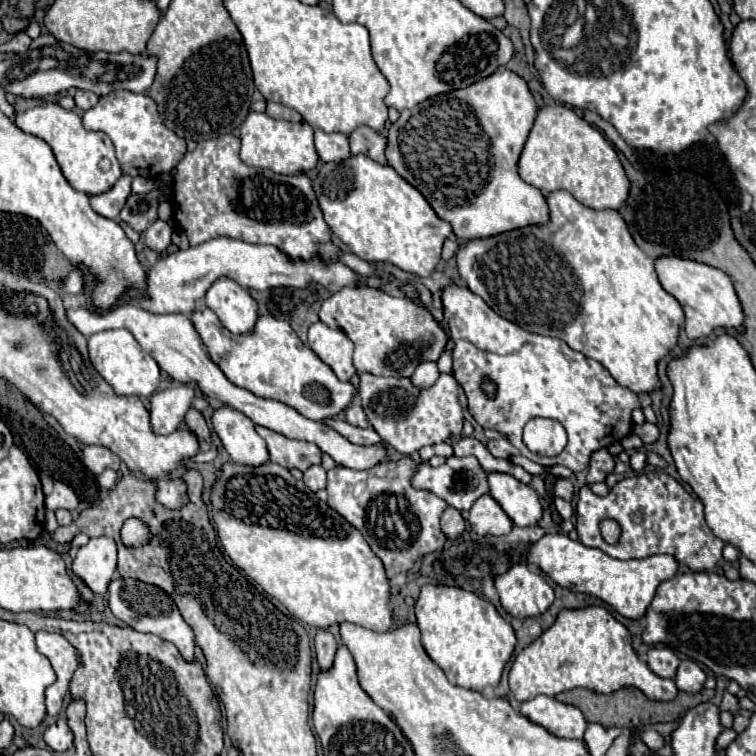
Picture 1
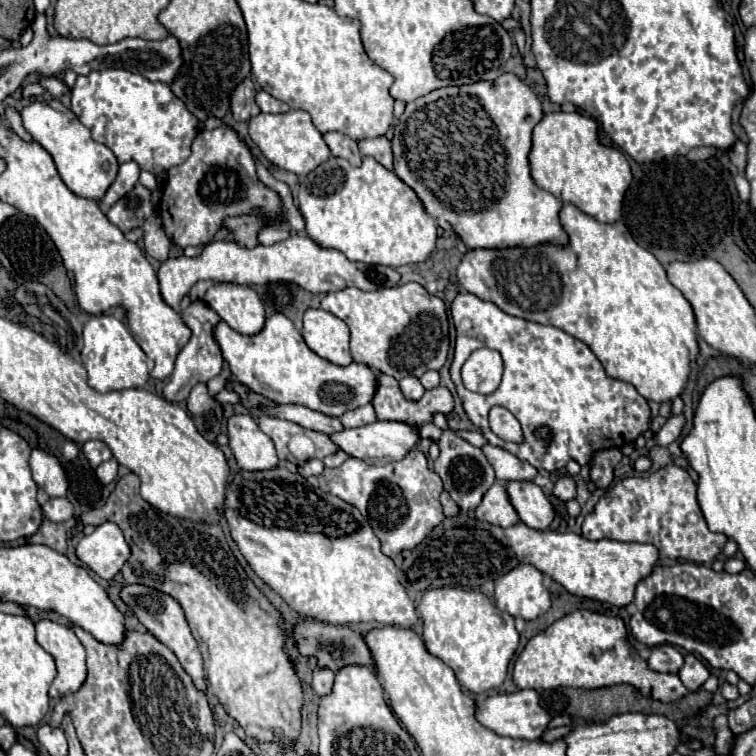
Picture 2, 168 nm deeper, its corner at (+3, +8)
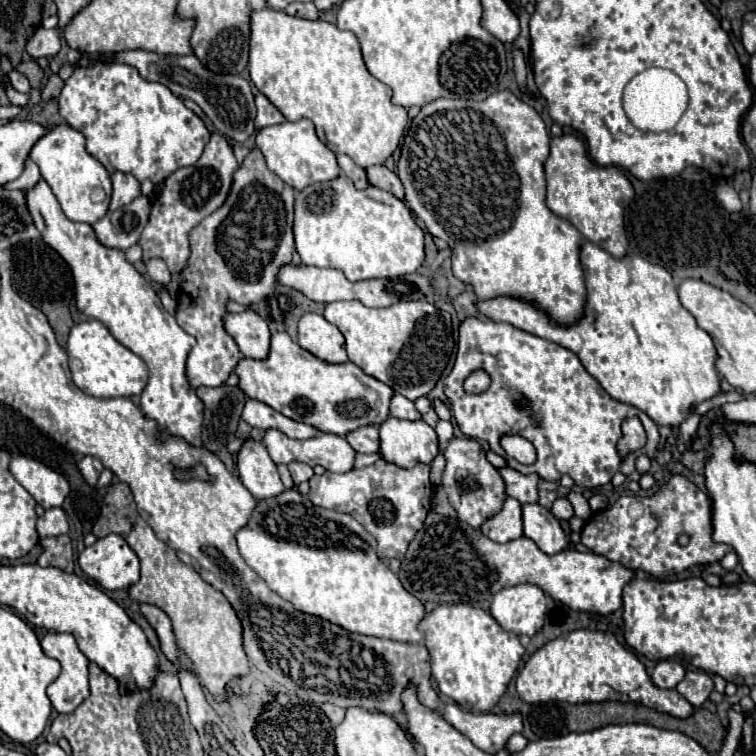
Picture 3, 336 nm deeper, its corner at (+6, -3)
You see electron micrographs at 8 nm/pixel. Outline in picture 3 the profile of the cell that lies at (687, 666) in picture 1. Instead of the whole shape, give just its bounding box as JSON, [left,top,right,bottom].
[677,671,713,707]

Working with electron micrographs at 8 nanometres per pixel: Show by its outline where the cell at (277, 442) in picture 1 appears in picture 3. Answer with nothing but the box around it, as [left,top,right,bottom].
[263,429,355,473]

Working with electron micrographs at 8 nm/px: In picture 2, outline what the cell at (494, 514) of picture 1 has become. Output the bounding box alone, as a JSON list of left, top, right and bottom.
[476,482,518,528]

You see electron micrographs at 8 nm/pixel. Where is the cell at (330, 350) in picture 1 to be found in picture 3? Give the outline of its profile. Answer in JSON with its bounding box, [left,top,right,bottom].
[299,313,345,363]

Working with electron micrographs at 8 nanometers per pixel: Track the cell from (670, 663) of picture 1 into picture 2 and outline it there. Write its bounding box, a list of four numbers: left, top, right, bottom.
[648,644,684,672]

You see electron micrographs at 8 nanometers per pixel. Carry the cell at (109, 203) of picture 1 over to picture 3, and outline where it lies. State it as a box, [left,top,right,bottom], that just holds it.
[109,171,141,211]

